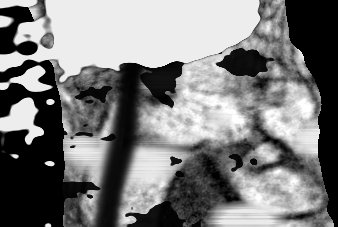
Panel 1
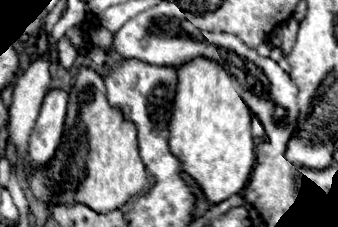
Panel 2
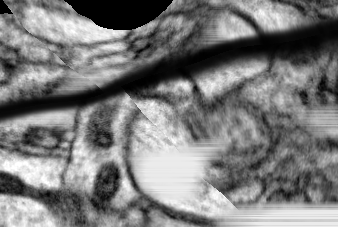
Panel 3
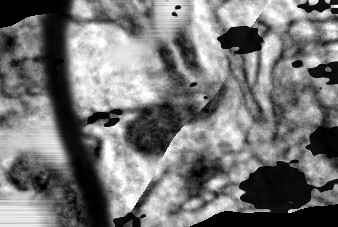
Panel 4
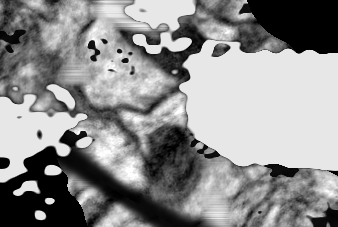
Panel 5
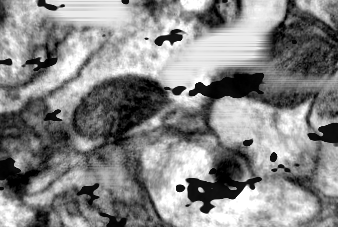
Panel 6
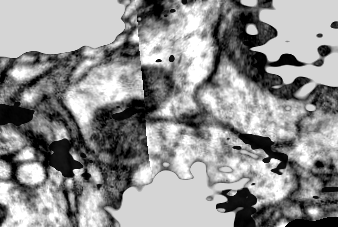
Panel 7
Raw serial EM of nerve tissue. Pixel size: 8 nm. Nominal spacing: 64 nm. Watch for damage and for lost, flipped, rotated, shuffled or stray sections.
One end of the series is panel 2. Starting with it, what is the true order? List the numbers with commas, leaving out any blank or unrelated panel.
2, 3, 5, 4, 7, 1, 6

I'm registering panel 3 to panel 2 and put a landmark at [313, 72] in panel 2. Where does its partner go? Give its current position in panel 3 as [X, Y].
[56, 180]

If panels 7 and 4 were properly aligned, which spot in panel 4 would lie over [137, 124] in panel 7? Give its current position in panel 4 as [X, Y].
[168, 131]

